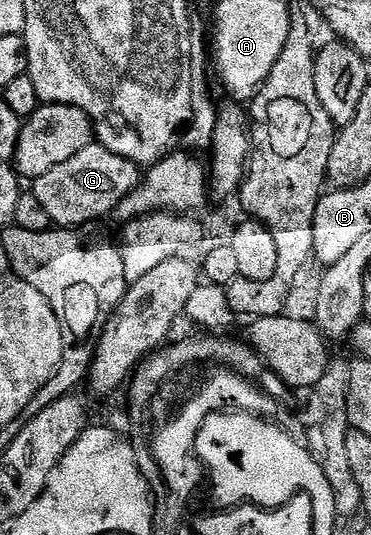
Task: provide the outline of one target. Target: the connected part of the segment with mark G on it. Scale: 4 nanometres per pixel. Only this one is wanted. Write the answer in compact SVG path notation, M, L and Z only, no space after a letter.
M88 144L75 158L67 158L55 170L47 170L47 174L32 181L31 190L35 198L43 205L43 210L53 219L58 229L79 228L92 225L92 220L100 216L108 217L113 209L135 191L143 179L142 169L119 154L111 154L102 144Z

